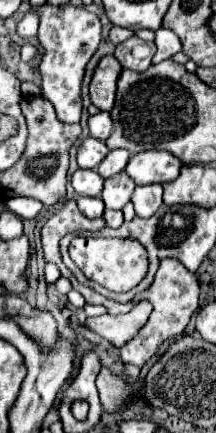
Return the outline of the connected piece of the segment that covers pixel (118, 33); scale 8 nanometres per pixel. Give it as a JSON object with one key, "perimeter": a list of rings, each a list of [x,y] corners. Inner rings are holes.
{"perimeter":[[[113,26],[111,32],[109,32],[109,40],[113,44],[121,44],[121,42],[125,42],[131,36],[133,36],[133,30],[131,28],[123,28],[123,26]]]}

